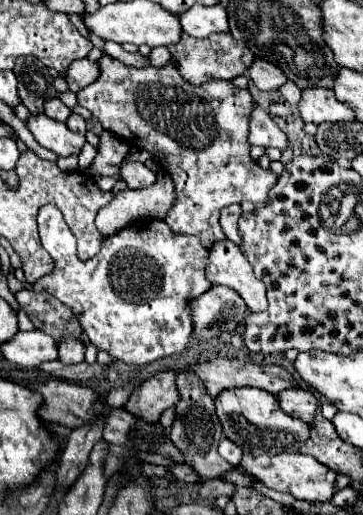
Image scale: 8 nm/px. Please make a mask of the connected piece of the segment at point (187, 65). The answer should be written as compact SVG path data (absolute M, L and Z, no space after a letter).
M213 33L213 37L205 39L193 39L189 35L181 35L181 41L177 45L169 45L167 49L181 77L185 77L185 81L189 81L191 85L203 85L211 79L233 79L237 75L243 75L255 59L249 47L243 41L233 39L231 33Z

